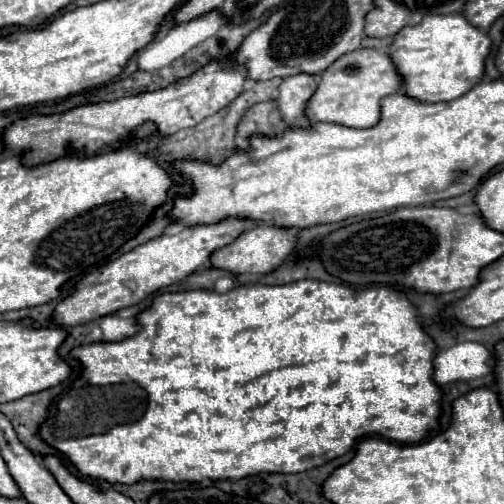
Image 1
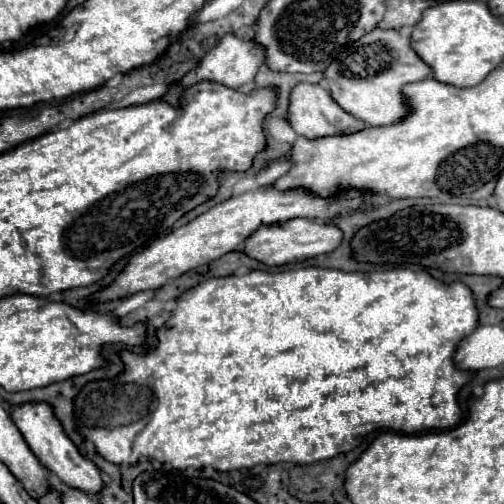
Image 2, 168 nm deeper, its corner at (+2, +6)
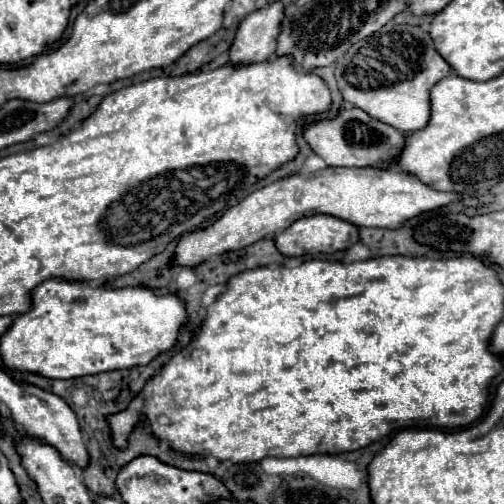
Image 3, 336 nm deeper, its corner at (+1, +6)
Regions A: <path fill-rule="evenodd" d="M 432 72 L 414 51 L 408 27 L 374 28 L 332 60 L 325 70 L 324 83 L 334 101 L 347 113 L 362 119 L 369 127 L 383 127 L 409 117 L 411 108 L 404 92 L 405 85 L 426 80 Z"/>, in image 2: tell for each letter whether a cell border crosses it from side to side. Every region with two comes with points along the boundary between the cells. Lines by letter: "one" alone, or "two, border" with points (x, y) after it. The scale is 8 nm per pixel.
A: one

